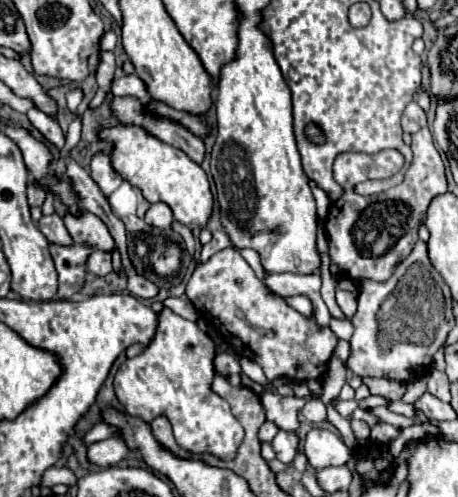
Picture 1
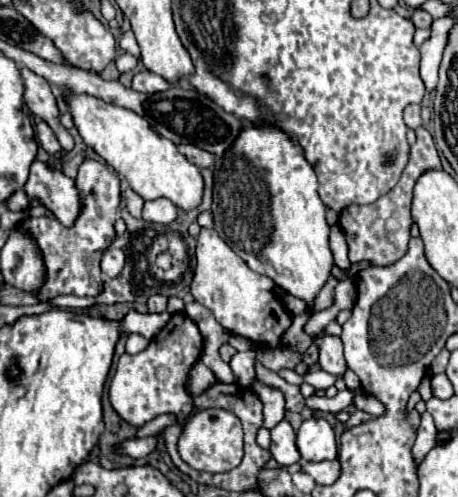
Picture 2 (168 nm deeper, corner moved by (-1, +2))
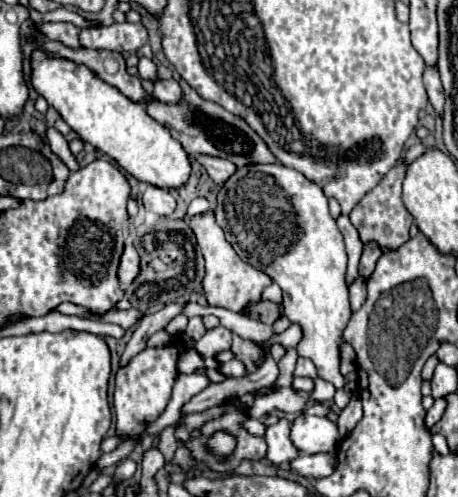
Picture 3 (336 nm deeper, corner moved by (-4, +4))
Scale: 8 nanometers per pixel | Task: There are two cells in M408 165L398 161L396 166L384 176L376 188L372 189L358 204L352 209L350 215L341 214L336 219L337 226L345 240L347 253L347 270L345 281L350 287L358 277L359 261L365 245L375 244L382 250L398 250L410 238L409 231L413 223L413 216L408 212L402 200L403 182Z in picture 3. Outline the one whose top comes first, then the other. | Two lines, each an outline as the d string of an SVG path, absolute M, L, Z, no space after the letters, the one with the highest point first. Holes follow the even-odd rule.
M398 161L396 166L384 176L376 188L372 189L350 212L349 218L359 234L360 241L365 245L375 244L382 250L398 250L410 238L409 231L413 216L408 212L402 200L403 182L408 165Z
M341 214L340 217L336 219L336 222L345 240L345 249L347 253L345 281L347 287L350 287L350 285L355 282L356 277L358 277L359 261L362 257L365 244L360 241L359 234L350 221L349 215Z

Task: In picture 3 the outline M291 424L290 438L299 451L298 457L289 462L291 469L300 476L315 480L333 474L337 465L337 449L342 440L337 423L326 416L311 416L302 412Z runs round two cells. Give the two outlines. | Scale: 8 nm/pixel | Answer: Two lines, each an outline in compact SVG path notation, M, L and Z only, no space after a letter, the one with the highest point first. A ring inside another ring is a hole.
M302 412L291 424L290 438L299 453L337 453L342 437L337 423L326 416Z
M299 453L298 457L289 463L291 469L300 476L319 480L319 478L327 478L334 473L337 465L337 453Z

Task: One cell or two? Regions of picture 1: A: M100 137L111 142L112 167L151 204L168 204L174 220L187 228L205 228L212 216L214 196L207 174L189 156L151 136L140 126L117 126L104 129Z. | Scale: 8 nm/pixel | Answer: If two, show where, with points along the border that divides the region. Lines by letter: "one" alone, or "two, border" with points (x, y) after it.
A: one

